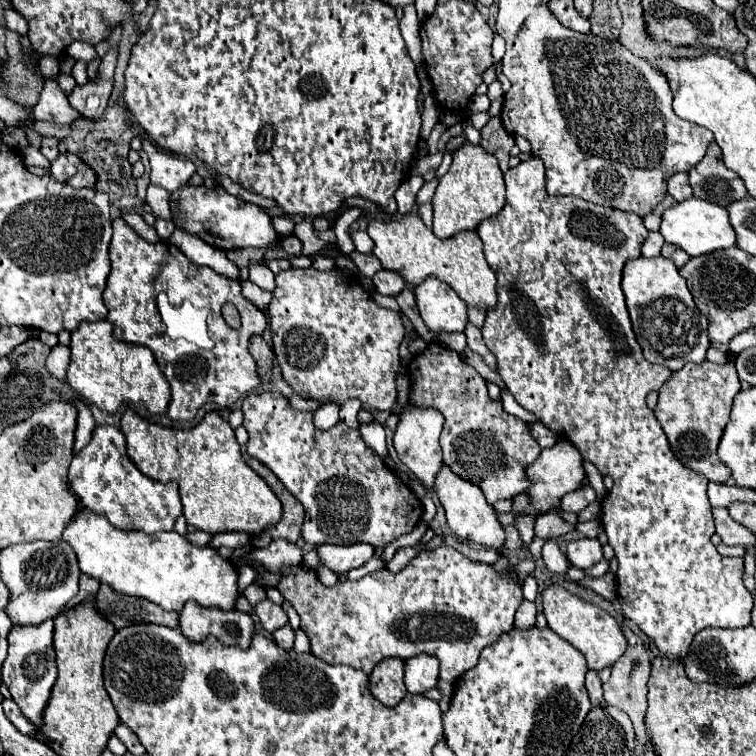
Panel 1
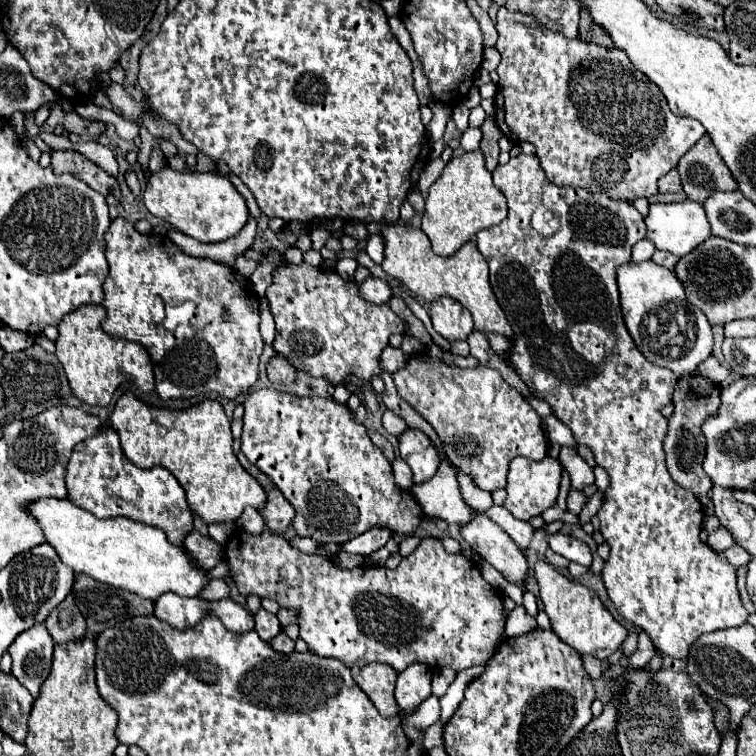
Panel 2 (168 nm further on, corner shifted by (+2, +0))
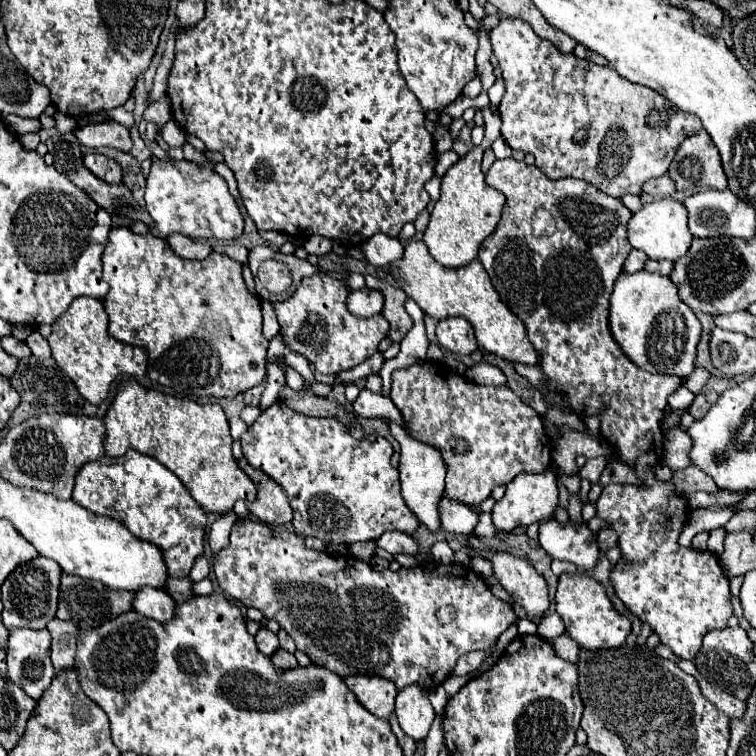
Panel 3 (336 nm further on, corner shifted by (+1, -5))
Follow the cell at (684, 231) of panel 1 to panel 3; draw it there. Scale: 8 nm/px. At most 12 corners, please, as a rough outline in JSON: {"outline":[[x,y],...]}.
{"outline":[[662,198],[632,214],[628,240],[674,262],[694,236],[682,202]]}

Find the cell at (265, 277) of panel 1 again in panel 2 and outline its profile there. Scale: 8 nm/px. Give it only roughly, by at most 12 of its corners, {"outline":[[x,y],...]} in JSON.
{"outline":[[261,297],[261,335],[265,345],[273,347],[275,325]]}

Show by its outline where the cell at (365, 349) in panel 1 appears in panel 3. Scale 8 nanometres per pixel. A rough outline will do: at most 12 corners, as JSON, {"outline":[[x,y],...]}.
{"outline":[[338,278],[272,302],[284,344],[320,374],[378,352],[390,324],[354,316]]}

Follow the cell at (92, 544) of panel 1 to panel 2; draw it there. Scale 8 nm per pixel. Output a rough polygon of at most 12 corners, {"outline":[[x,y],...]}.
{"outline":[[55,497],[27,513],[65,565],[151,601],[207,571],[161,529]]}

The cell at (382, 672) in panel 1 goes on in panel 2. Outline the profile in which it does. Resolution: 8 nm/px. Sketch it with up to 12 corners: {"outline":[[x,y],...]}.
{"outline":[[369,663],[353,679],[383,717],[399,713],[397,671]]}

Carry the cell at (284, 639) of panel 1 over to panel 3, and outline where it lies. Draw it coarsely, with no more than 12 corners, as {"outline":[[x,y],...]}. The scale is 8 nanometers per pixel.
{"outline":[[282,650],[272,654],[276,668],[294,668],[298,664],[294,654]]}

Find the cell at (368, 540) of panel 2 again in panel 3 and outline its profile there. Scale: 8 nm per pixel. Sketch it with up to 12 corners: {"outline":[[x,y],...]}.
{"outline":[[396,530],[376,538],[378,548],[390,554],[414,554],[418,544]]}

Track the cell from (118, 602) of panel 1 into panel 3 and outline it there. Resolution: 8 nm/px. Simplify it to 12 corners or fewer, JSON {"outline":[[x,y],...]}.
{"outline":[[62,574],[60,620],[80,630],[134,610],[134,594]]}

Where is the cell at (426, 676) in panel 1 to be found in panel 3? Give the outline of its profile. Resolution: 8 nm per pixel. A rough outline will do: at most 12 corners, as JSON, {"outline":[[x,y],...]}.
{"outline":[[406,686],[396,696],[400,728],[424,740],[434,720],[428,690]]}

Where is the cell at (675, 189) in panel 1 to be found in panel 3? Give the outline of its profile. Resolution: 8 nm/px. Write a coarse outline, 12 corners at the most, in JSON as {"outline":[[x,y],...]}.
{"outline":[[668,174],[648,180],[644,192],[666,198],[676,192],[674,180]]}

